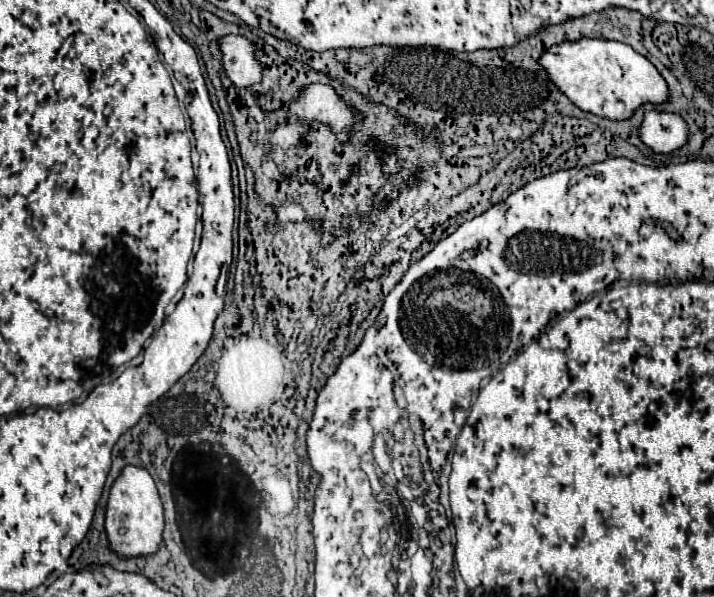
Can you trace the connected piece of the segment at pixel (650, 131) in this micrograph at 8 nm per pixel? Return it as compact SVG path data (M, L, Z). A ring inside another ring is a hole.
M656 109L644 111L644 119L638 133L642 143L648 145L658 155L672 153L688 141L686 121L682 119L682 115Z

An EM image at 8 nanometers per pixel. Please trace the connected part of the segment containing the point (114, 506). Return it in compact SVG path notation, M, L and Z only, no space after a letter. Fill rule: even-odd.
M124 467L120 477L114 481L106 507L106 535L110 547L122 555L122 559L132 557L148 557L156 553L162 545L164 531L164 509L158 497L154 479L146 469L140 467Z

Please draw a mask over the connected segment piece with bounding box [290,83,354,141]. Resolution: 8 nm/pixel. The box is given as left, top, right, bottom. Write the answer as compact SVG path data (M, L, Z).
M320 83L308 85L304 93L300 93L298 101L290 105L290 111L304 119L330 123L338 141L348 139L348 129L352 125L354 109L348 109L330 85L320 85Z

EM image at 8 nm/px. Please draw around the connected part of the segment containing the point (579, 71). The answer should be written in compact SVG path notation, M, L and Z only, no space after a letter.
M582 37L578 41L558 43L540 55L538 65L576 107L598 117L628 119L640 105L668 99L668 85L658 69L630 45L620 41Z

